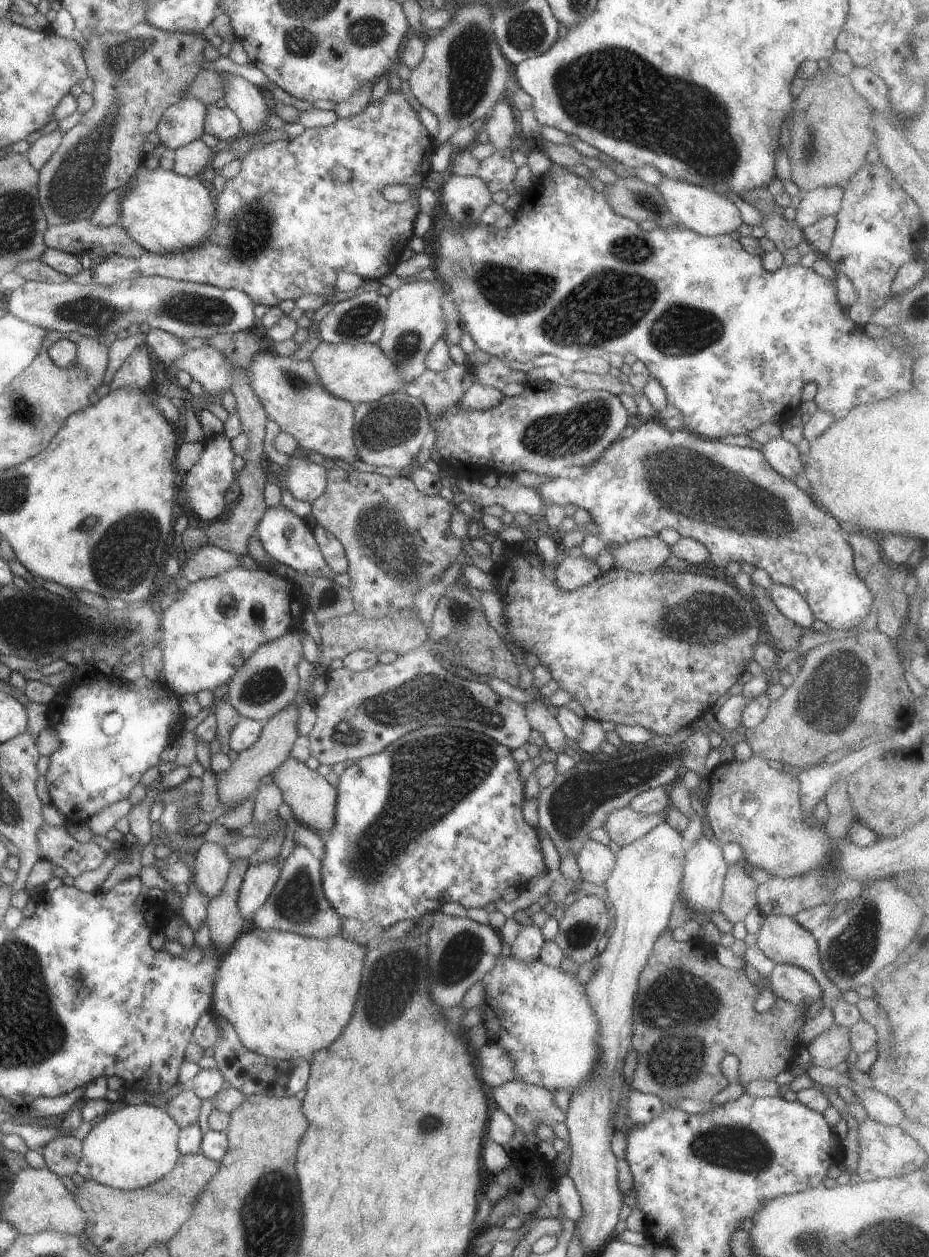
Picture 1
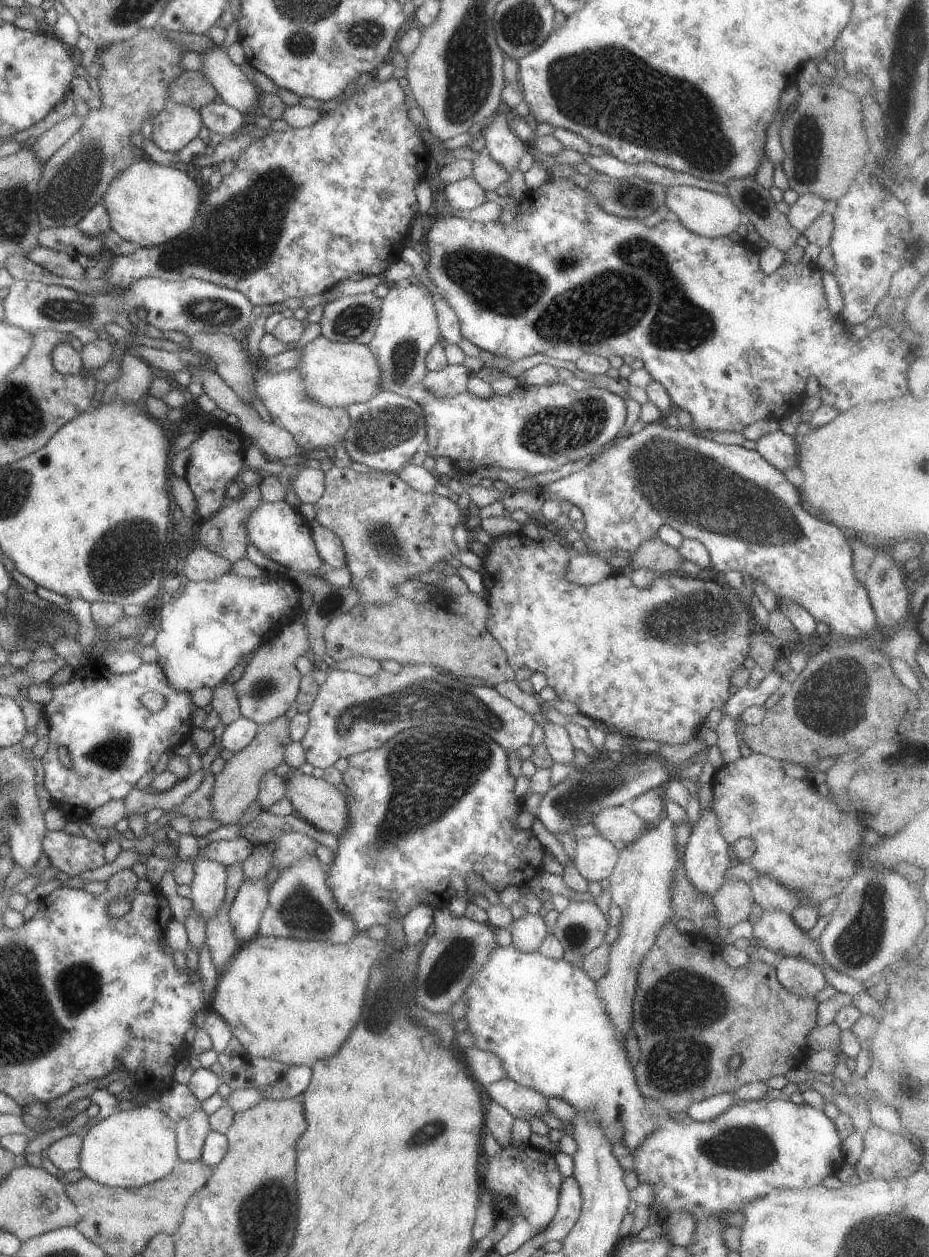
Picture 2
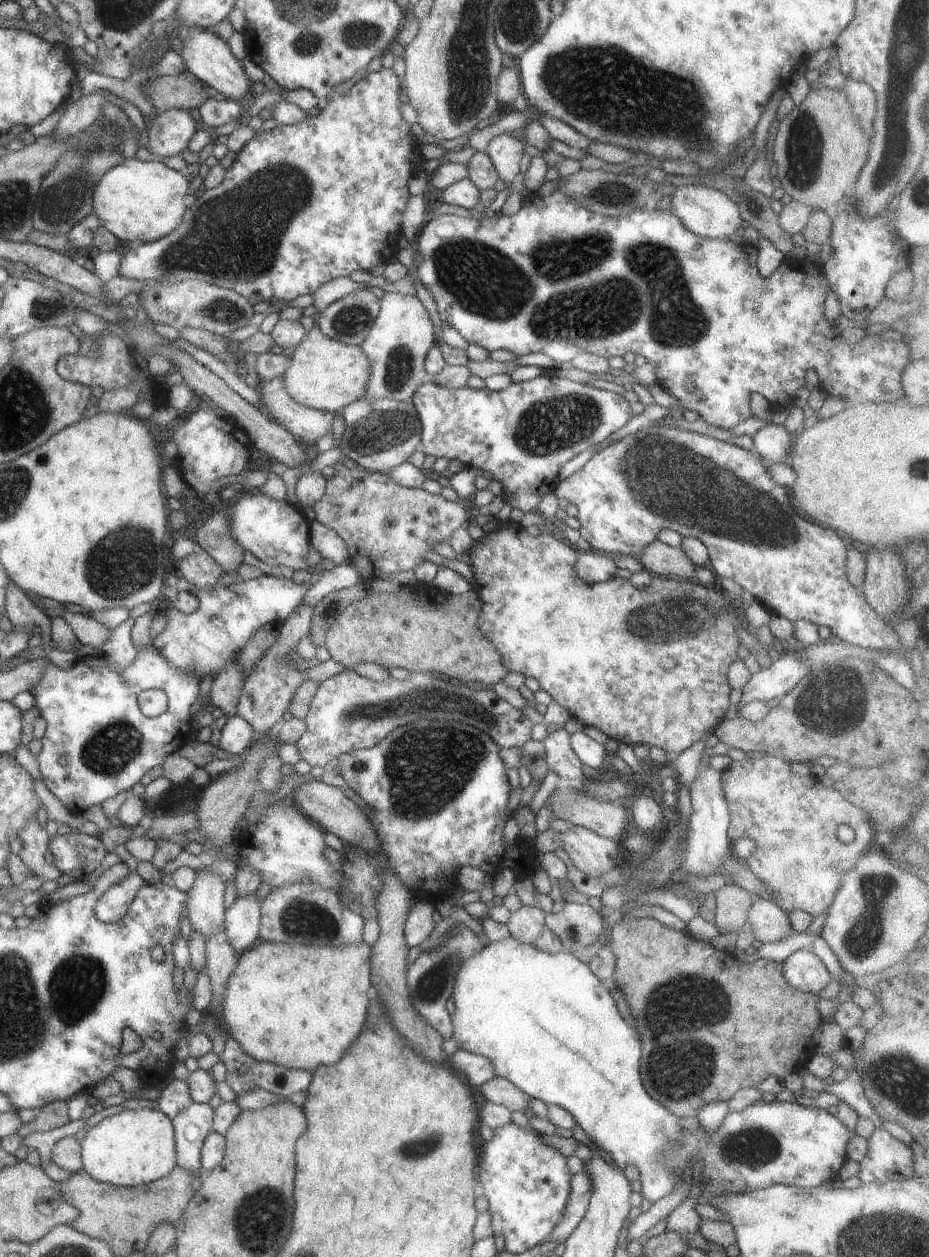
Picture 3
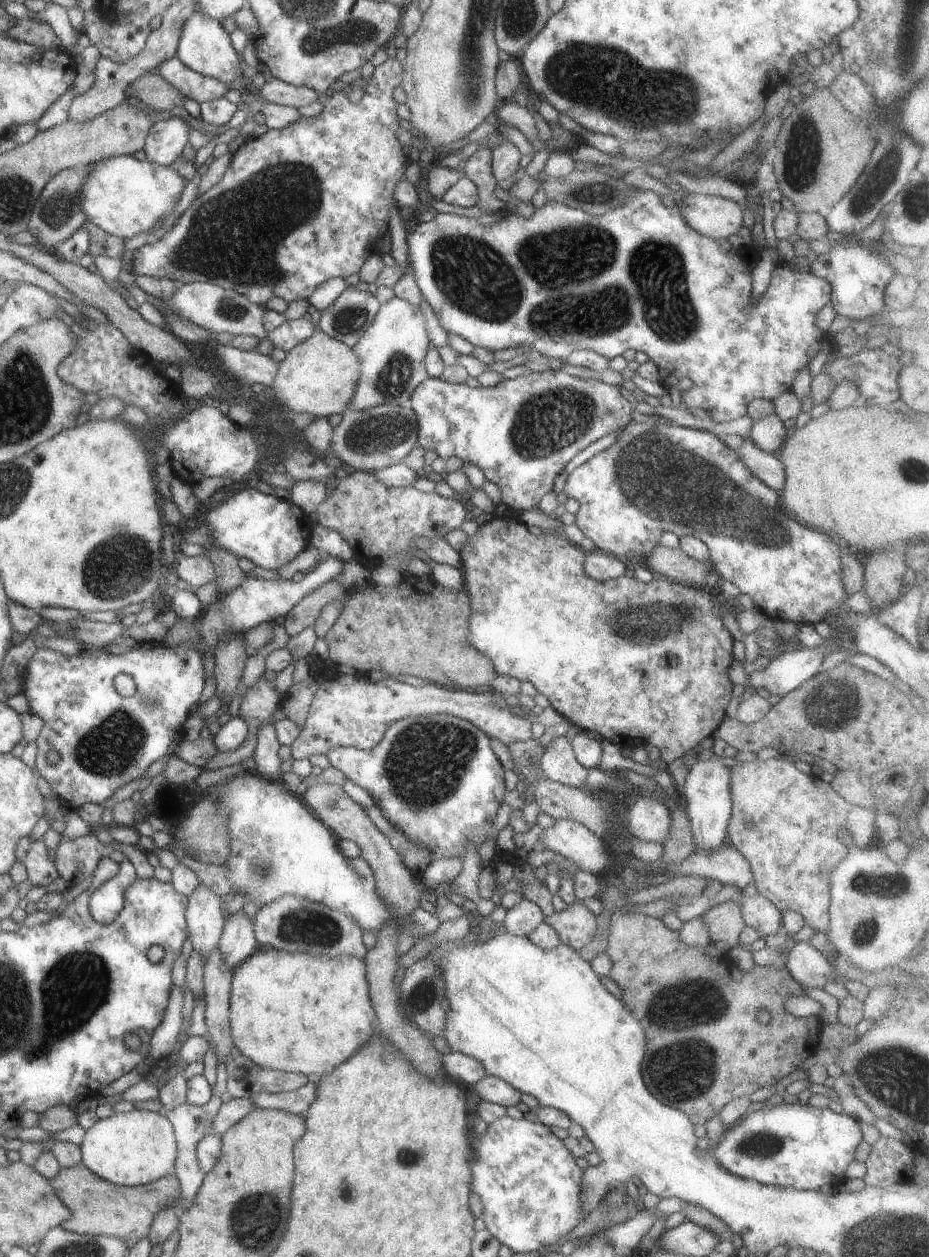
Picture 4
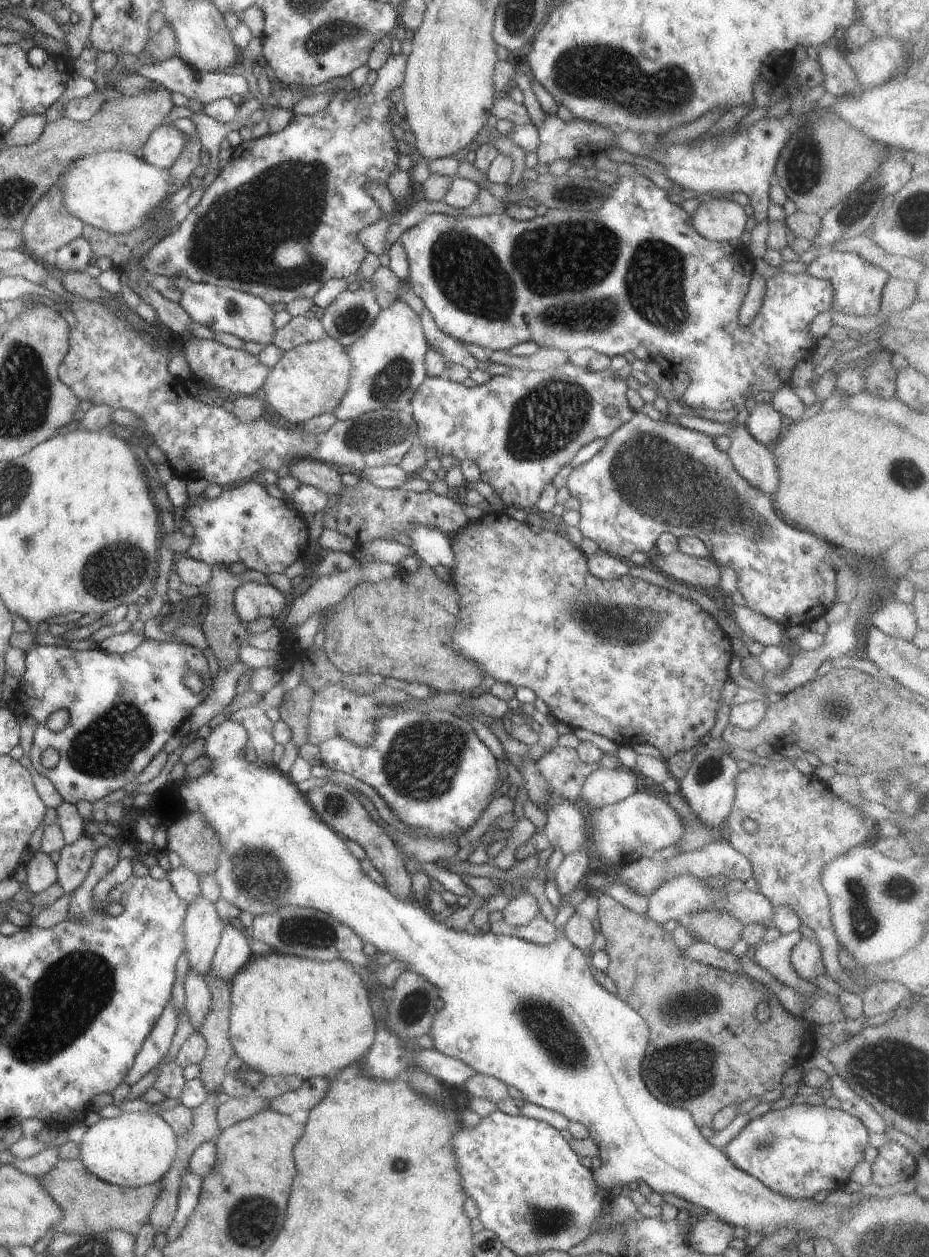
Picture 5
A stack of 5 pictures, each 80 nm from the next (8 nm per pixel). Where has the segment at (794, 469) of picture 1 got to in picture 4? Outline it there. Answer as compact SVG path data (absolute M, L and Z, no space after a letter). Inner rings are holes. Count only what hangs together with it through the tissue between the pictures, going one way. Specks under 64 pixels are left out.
M769 415L753 422L747 438L763 452L775 454L786 439L787 433L788 430L783 427L781 420L775 415Z

